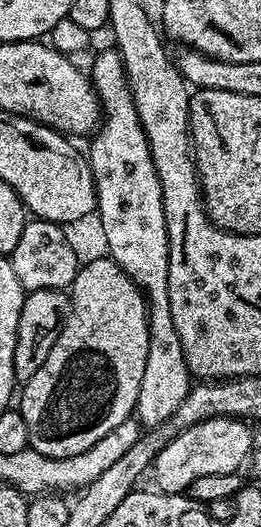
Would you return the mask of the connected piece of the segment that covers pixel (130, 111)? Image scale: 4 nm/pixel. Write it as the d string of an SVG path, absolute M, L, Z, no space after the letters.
M111 49L98 53L94 59L92 68L89 68L89 78L101 102L103 121L92 137L87 157L97 192L96 211L103 225L99 234L109 245L108 257L119 264L127 276L131 276L145 296L149 312L147 368L143 368L143 384L139 384L135 418L142 427L152 428L166 422L175 408L183 404L191 385L183 342L179 340L179 332L175 332L175 320L171 320L169 241L166 217L163 215L162 188L121 55L116 49Z

